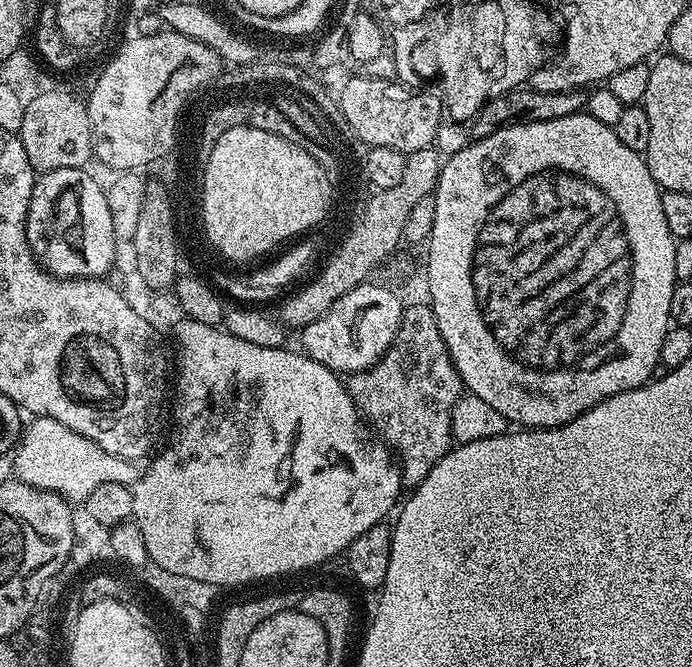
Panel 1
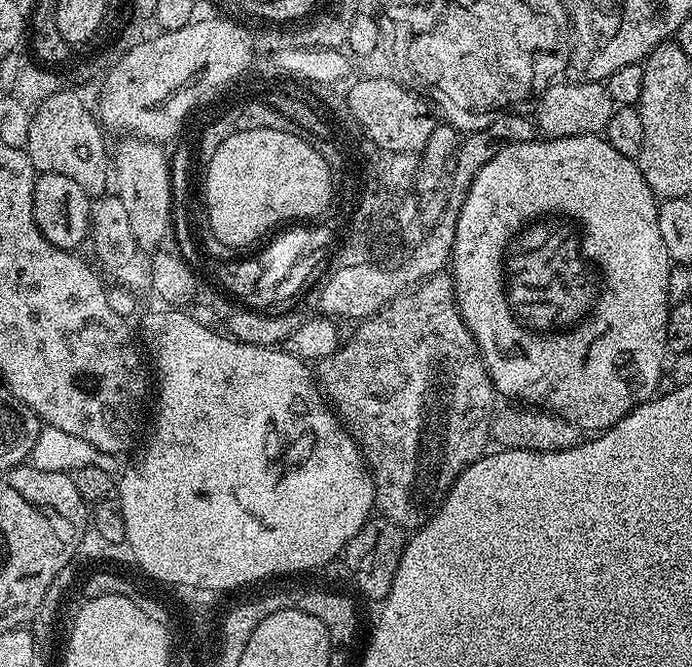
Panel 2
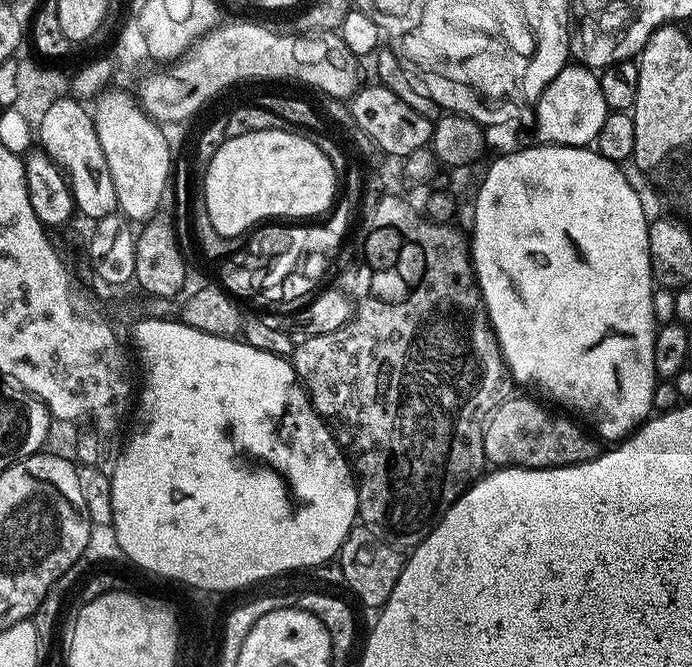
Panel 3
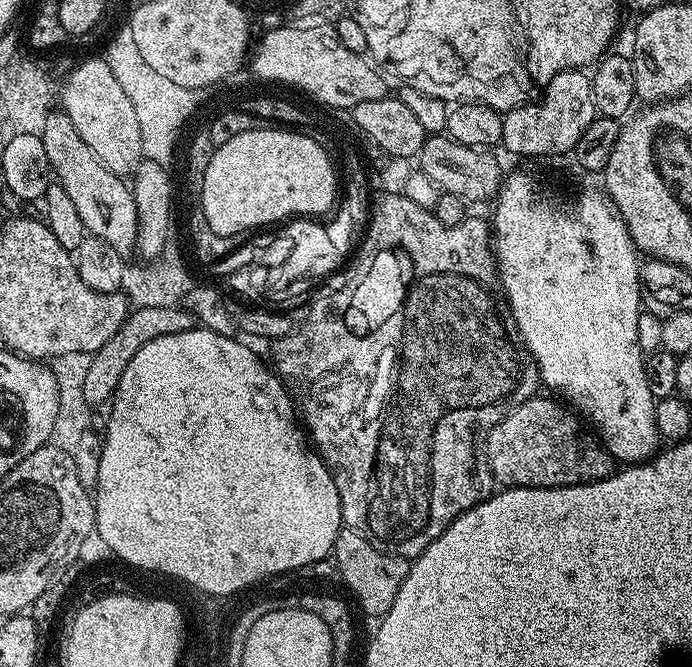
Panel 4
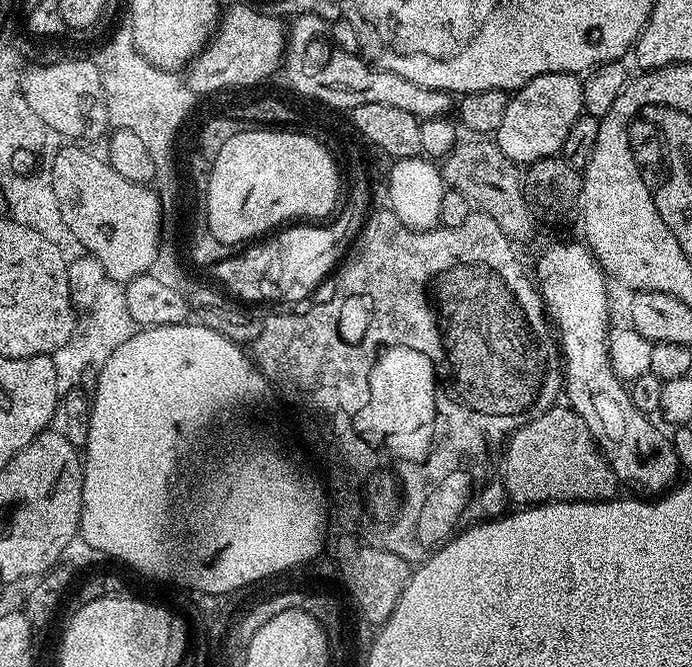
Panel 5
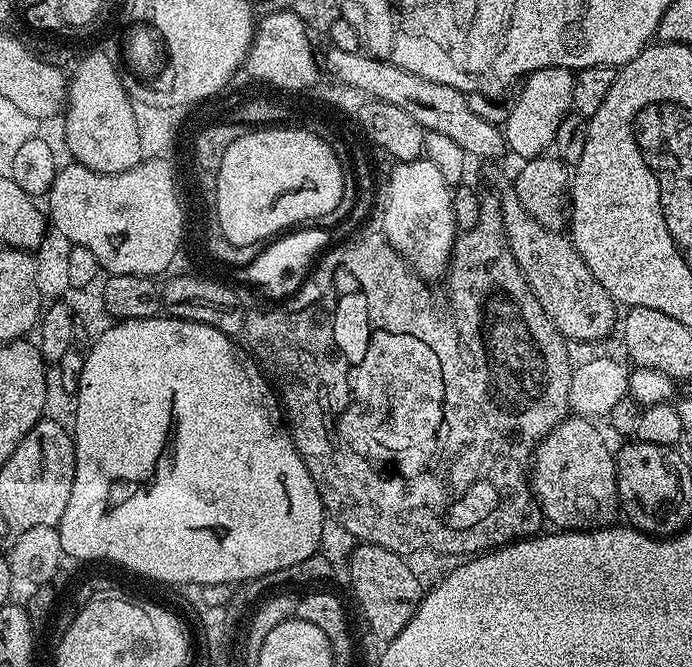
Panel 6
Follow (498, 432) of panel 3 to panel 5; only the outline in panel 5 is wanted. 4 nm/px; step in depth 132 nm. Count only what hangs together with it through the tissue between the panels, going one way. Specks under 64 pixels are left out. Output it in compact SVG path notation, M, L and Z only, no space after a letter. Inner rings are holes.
M571 406L547 408L534 421L509 436L502 453L504 488L520 506L535 506L554 500L617 499L618 481L600 445L590 434L590 426Z

